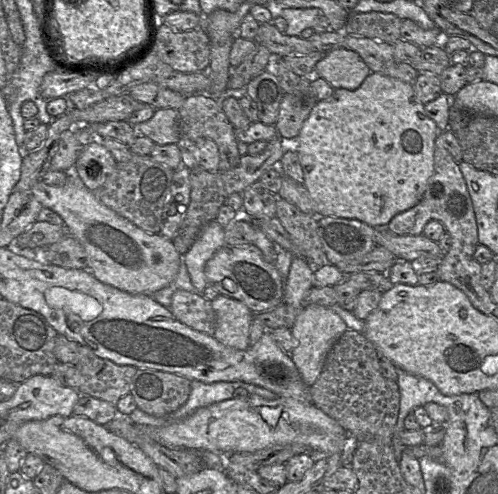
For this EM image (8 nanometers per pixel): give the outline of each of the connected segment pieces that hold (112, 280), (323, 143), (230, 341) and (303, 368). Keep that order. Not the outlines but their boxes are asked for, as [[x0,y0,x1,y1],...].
[[31,168,180,295],[290,72,439,227],[211,295,254,350],[290,306,347,387]]

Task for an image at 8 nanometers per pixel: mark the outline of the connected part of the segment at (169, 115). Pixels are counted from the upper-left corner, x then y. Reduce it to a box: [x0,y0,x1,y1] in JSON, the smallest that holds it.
[132,108,181,144]

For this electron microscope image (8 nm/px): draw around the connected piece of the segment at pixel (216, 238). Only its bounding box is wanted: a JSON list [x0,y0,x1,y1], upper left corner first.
[182,221,224,294]

